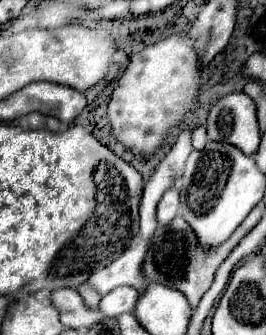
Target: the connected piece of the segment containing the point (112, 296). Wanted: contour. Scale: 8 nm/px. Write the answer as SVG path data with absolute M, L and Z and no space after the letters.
M125 286L115 288L107 296L101 298L101 312L105 316L119 316L123 312L133 312L133 304L137 304L137 294L139 292L125 292Z

